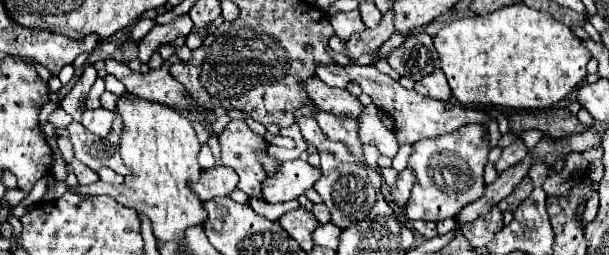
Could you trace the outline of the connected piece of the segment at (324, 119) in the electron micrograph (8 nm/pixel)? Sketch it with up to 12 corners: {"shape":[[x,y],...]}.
{"shape":[[326,111],[314,119],[332,139],[348,145],[354,157],[364,159],[358,123]]}

